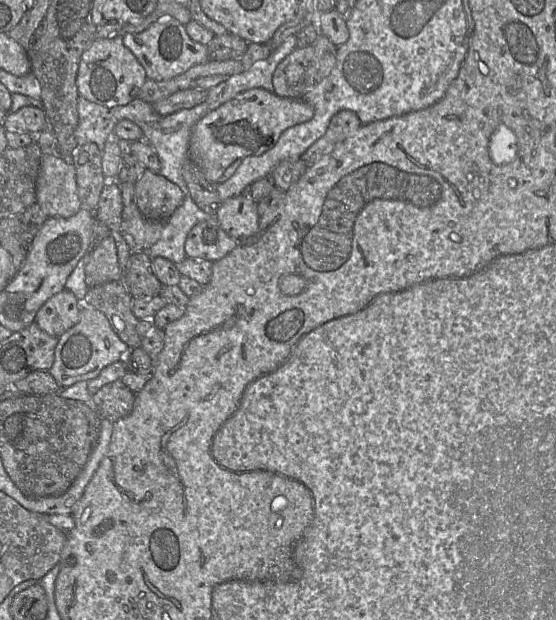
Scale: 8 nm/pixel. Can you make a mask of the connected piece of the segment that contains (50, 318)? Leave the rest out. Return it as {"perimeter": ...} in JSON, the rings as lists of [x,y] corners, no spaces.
{"perimeter":[[[64,289],[50,297],[38,310],[34,322],[47,334],[60,337],[80,319],[80,301]]]}

